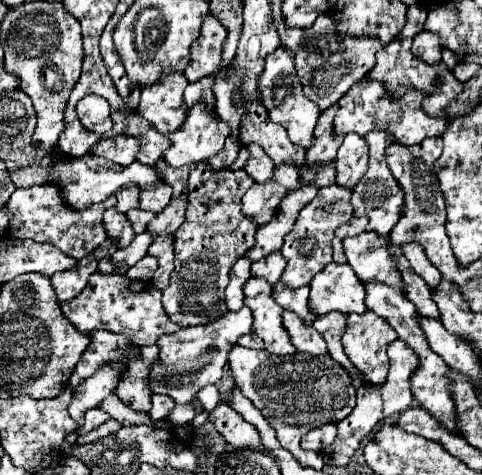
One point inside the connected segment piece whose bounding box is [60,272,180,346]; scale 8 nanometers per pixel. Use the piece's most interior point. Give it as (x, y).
(111, 302)

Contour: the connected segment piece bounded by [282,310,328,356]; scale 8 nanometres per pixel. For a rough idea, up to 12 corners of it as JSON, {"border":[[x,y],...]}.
{"border":[[284,310],[282,324],[296,350],[328,354],[324,338]]}

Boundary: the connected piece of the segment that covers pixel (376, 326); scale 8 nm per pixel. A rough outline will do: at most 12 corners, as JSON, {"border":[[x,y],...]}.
{"border":[[348,314],[342,346],[366,384],[382,386],[392,328]]}

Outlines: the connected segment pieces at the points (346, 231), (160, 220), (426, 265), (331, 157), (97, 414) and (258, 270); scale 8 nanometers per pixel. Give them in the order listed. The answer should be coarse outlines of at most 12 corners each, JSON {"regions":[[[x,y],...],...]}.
{"regions":[[[350,218],[338,226],[336,236],[358,236],[366,230],[366,218]],[[186,190],[148,224],[152,234],[174,234],[184,222]],[[408,242],[402,254],[434,290],[442,274],[428,262],[424,248]],[[336,106],[318,118],[314,146],[306,150],[308,166],[336,160],[344,136],[332,132]],[[92,408],[84,416],[84,426],[78,434],[90,430],[104,424],[110,416],[104,410]],[[274,252],[252,264],[252,276],[266,278],[274,286],[286,260]]]}

